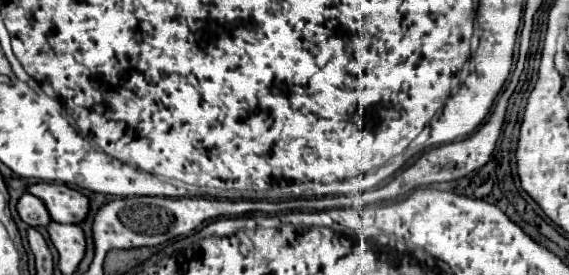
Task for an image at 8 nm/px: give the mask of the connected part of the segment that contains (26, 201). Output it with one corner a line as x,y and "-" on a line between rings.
25,193
25,195
17,201
17,213
19,213
19,217
21,217
27,225
31,225
31,227
45,227
45,225
49,225
49,221
51,221
49,211
45,213
43,201
37,199
37,197
33,197
33,195
29,195
29,193

